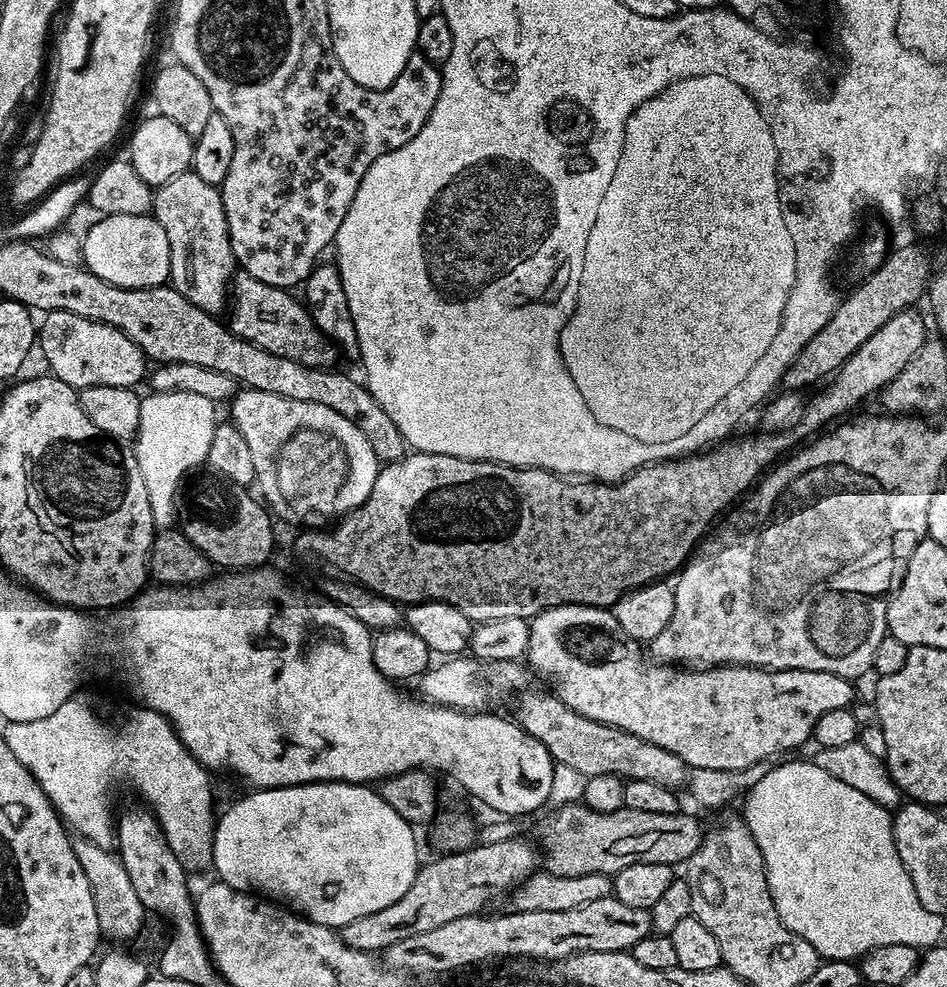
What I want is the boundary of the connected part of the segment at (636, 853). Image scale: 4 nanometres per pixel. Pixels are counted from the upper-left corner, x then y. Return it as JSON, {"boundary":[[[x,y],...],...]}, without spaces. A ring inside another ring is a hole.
{"boundary":[[[582,802],[561,804],[549,816],[539,817],[535,843],[543,859],[544,856],[548,859],[547,872],[562,878],[579,878],[582,874],[613,877],[618,870],[642,862],[679,866],[688,861],[704,841],[705,829],[700,828],[699,822],[686,812],[646,814],[646,810],[626,807],[613,812],[594,812]],[[579,820],[584,820],[585,832],[572,828],[572,824]]]}

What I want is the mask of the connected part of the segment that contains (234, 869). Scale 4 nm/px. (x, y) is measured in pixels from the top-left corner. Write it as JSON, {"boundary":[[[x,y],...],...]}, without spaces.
{"boundary":[[[331,780],[325,784],[299,784],[285,788],[262,788],[249,791],[249,796],[241,798],[237,804],[232,804],[224,813],[219,813],[212,833],[212,862],[211,867],[221,881],[239,892],[259,894],[301,916],[307,920],[318,922],[327,928],[337,930],[345,928],[354,918],[363,918],[366,914],[374,914],[374,910],[383,910],[398,902],[406,890],[410,890],[410,882],[414,882],[418,859],[416,860],[416,836],[413,825],[408,824],[386,802],[382,802],[379,791],[363,784],[344,784],[340,780]]]}

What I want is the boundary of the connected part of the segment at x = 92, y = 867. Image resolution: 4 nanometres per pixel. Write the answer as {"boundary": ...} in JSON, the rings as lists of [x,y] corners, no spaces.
{"boundary":[[[76,836],[72,841],[74,846],[74,858],[78,858],[78,866],[86,873],[86,882],[90,882],[90,894],[94,894],[94,911],[98,914],[98,926],[101,937],[112,940],[132,940],[144,928],[146,911],[142,902],[138,900],[138,894],[134,891],[134,885],[130,883],[130,874],[126,874],[126,866],[122,866],[119,855],[115,851],[102,848],[90,842],[85,836]]]}

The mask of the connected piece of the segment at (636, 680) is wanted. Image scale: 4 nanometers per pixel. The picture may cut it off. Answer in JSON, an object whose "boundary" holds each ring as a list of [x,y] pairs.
{"boundary":[[[563,604],[562,606],[554,606],[553,608],[547,608],[546,611],[540,612],[537,616],[533,616],[530,621],[530,642],[528,643],[528,654],[526,657],[526,664],[533,673],[536,672],[545,680],[547,687],[556,695],[559,700],[566,702],[566,706],[570,706],[570,710],[574,710],[582,716],[582,718],[588,718],[594,722],[600,722],[606,726],[612,726],[614,728],[621,728],[626,730],[630,734],[634,734],[638,738],[642,738],[646,742],[650,742],[654,746],[660,746],[662,750],[668,750],[670,754],[678,754],[678,758],[682,758],[682,762],[689,769],[706,767],[711,770],[742,770],[743,767],[753,766],[755,763],[762,763],[764,761],[771,761],[772,756],[783,757],[785,754],[783,752],[788,752],[791,748],[796,748],[799,744],[809,743],[812,740],[812,731],[814,726],[818,722],[818,718],[822,718],[822,714],[827,714],[830,710],[842,710],[843,708],[849,707],[853,703],[854,696],[852,696],[852,684],[853,681],[846,676],[839,676],[838,674],[826,674],[825,672],[811,672],[810,670],[782,670],[781,672],[773,672],[770,668],[746,668],[744,666],[738,666],[737,664],[730,664],[727,666],[717,666],[714,668],[706,668],[703,670],[685,670],[680,666],[673,666],[670,664],[661,664],[659,662],[649,662],[646,659],[644,661],[644,656],[640,653],[641,645],[635,640],[628,639],[624,635],[623,630],[618,626],[615,615],[609,609],[606,608],[595,608],[594,606],[586,606],[585,604]]]}

